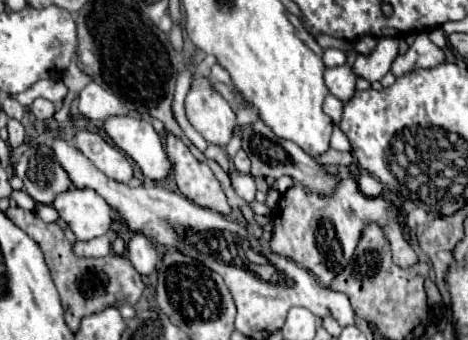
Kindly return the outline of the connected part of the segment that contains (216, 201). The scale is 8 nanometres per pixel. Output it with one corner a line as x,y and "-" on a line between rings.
169,135
165,141
165,151
171,161
171,177
175,179
177,189
191,199
193,203
213,209
221,215
229,215
231,207
227,203
227,197
215,179
213,171
207,167
207,163
197,161
191,151
185,147
185,143

